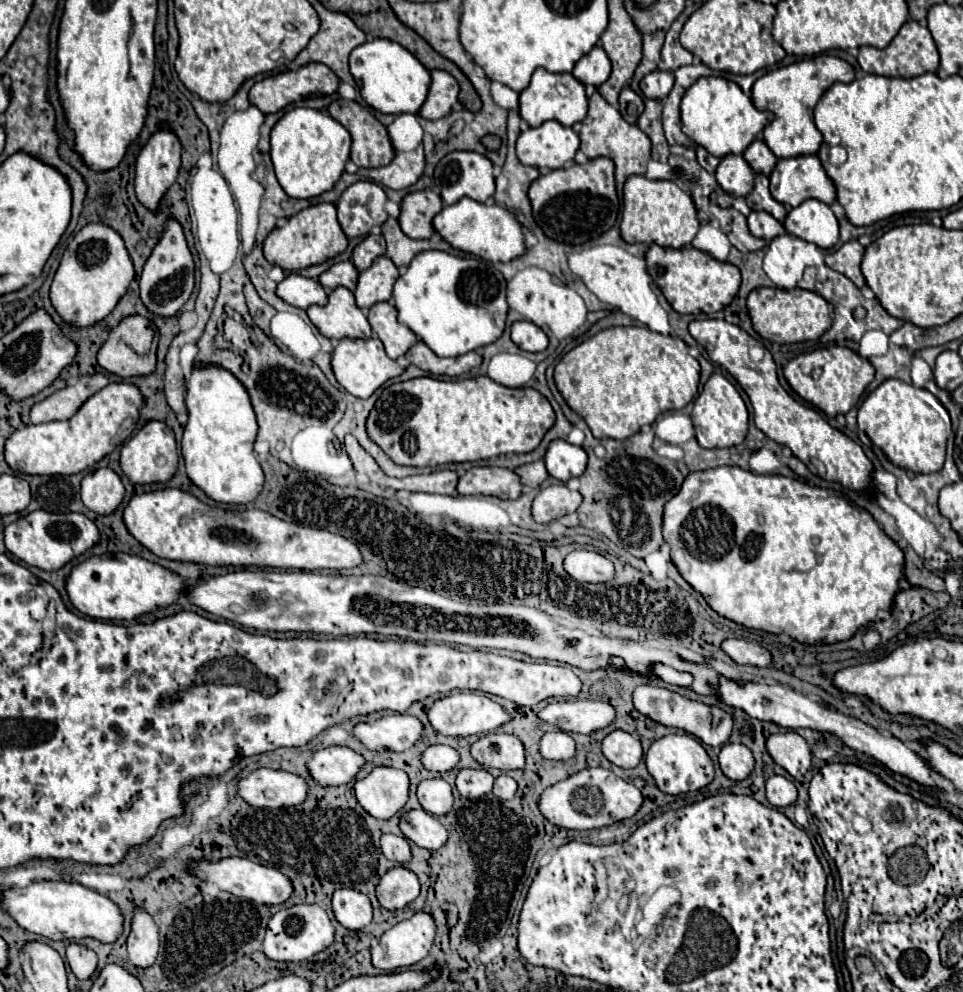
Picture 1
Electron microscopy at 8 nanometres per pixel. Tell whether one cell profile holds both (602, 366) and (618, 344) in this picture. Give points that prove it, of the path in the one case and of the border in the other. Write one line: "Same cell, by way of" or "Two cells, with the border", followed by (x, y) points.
Same cell, by way of (605, 349)

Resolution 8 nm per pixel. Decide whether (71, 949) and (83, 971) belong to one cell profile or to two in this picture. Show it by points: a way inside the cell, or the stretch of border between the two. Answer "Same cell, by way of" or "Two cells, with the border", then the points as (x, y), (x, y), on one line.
Same cell, by way of (76, 960)

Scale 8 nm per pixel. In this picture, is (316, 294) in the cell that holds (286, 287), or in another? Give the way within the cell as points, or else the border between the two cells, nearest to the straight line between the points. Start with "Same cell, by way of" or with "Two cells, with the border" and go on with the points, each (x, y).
Same cell, by way of (311, 296)

